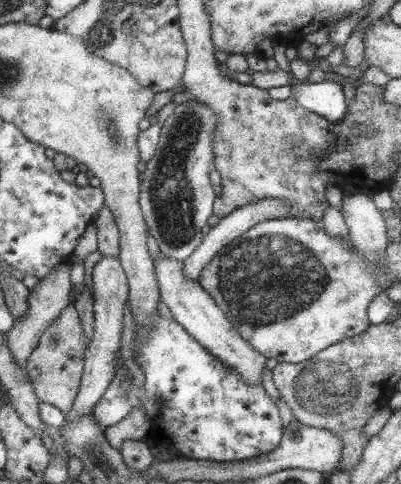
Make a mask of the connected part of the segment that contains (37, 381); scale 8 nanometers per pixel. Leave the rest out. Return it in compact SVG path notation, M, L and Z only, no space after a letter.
M71 304L60 312L51 326L48 326L37 348L26 360L26 371L40 402L56 406L65 415L72 410L83 377L83 358L86 348L87 342L84 338L81 319L76 308Z

